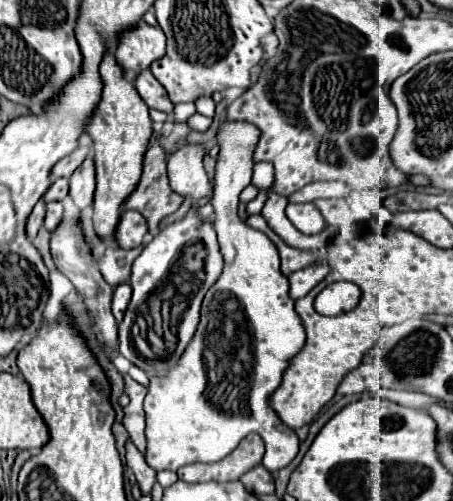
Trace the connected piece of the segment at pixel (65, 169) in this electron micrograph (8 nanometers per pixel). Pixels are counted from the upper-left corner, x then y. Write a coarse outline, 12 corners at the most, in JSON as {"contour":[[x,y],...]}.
{"contour":[[87,148],[65,156],[51,172],[51,180],[69,178],[87,158]]}

